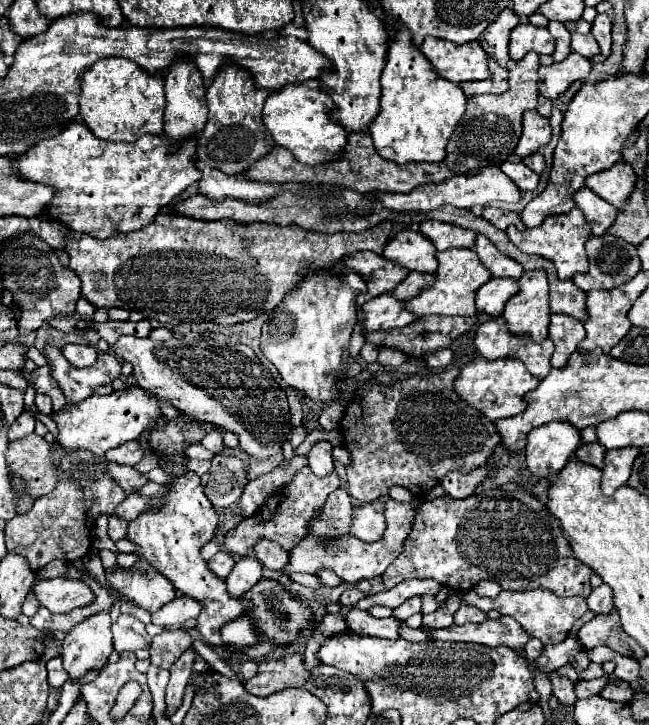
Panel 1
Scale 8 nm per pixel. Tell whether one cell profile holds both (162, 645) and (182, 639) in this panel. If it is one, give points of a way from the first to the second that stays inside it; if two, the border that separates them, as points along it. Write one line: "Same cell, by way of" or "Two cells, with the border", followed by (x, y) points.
Same cell, by way of (171, 639)

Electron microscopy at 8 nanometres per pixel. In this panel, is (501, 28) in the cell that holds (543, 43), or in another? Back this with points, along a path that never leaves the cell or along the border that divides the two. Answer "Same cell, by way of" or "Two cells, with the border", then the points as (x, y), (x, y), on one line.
Two cells, with the border (513, 62), (511, 60), (511, 57), (509, 56), (508, 51), (510, 35), (513, 31), (513, 28), (516, 28), (522, 21)

